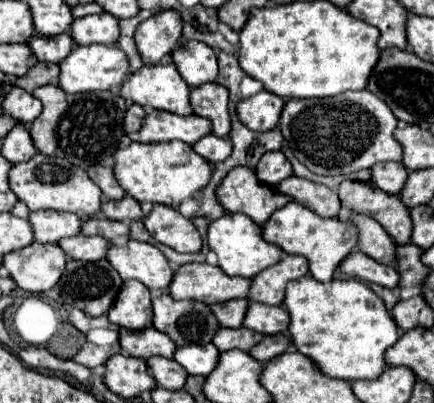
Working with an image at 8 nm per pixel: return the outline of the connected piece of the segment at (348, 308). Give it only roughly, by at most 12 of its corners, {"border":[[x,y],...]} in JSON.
{"border":[[357,280],[287,284],[291,346],[329,378],[381,376],[399,330]]}

